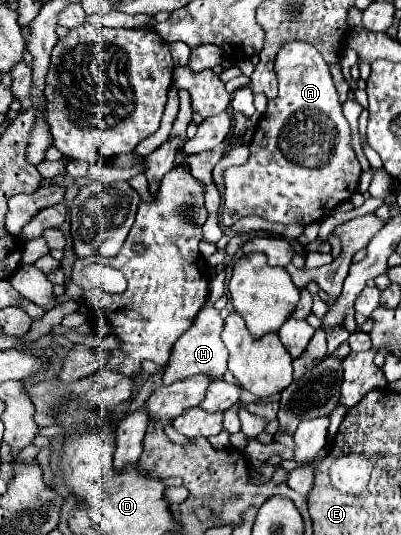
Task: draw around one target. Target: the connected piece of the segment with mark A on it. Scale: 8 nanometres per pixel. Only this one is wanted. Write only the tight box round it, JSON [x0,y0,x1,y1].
[220,41,362,227]

